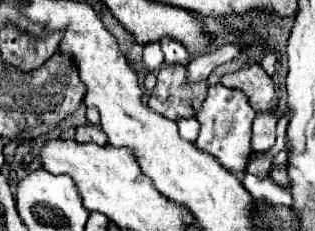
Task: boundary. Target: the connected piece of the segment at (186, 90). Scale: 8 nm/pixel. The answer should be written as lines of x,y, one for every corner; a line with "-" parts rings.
168,64
158,72
156,86
148,98
148,106
166,116
166,118
180,118
180,116
194,116
206,96
208,84
196,82
186,84
186,66

